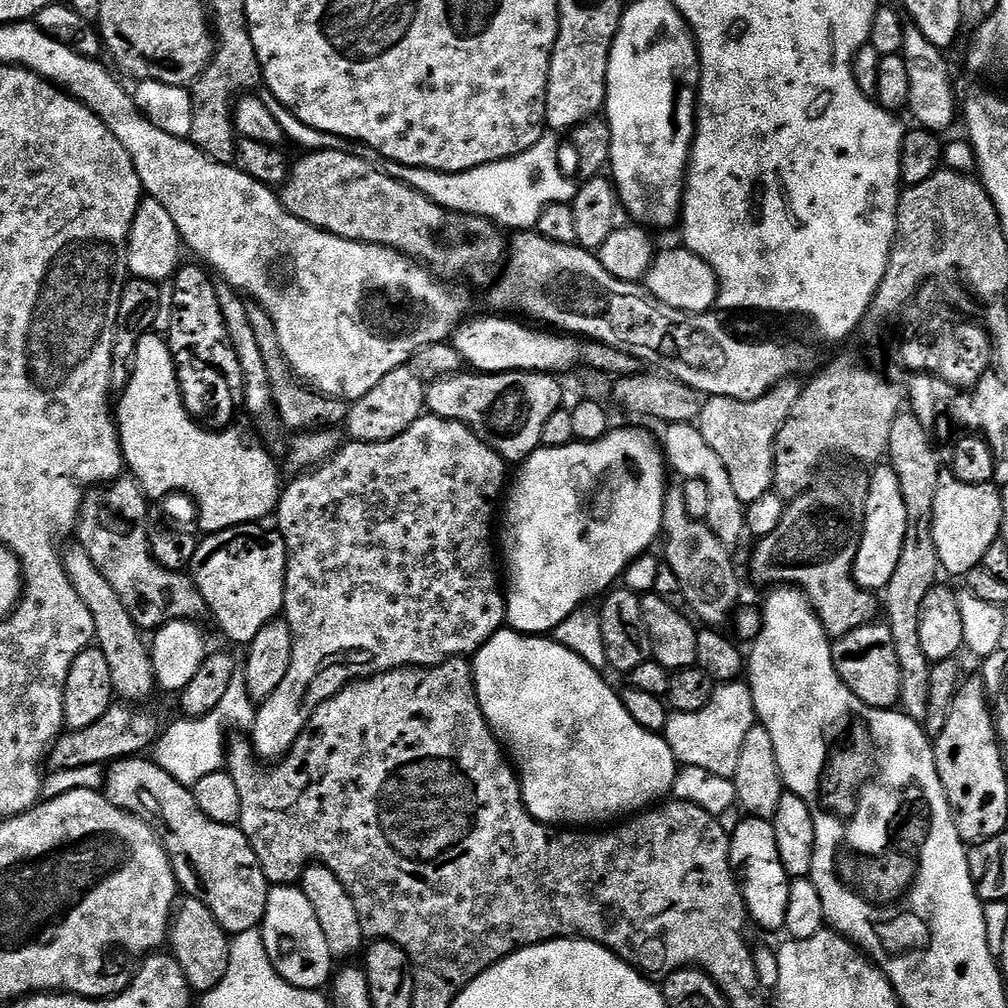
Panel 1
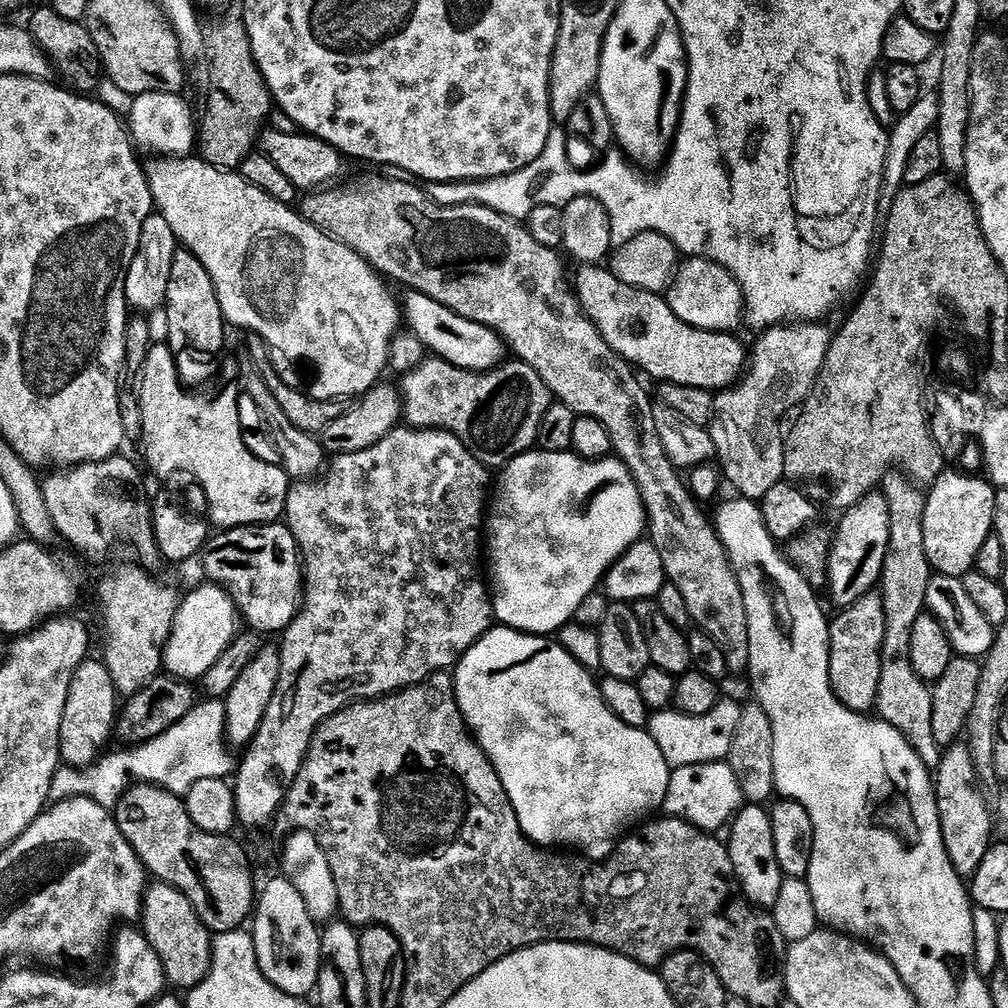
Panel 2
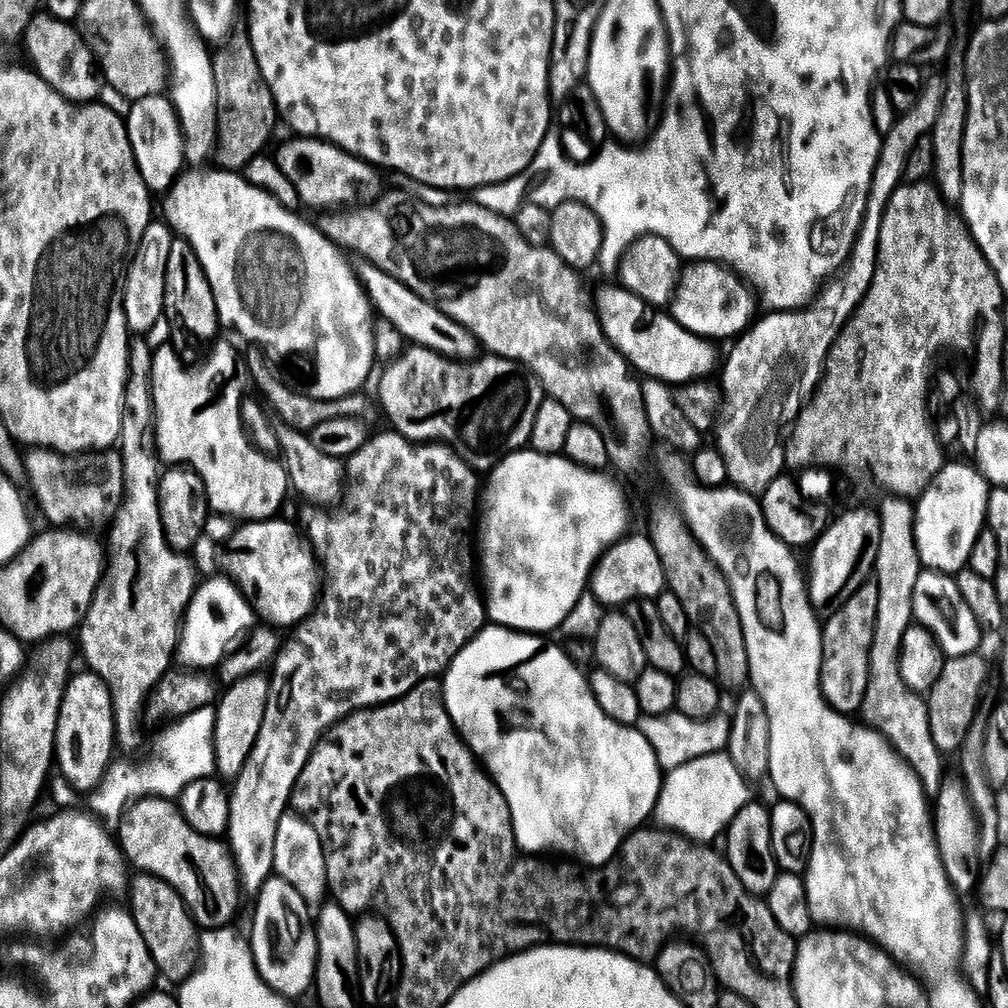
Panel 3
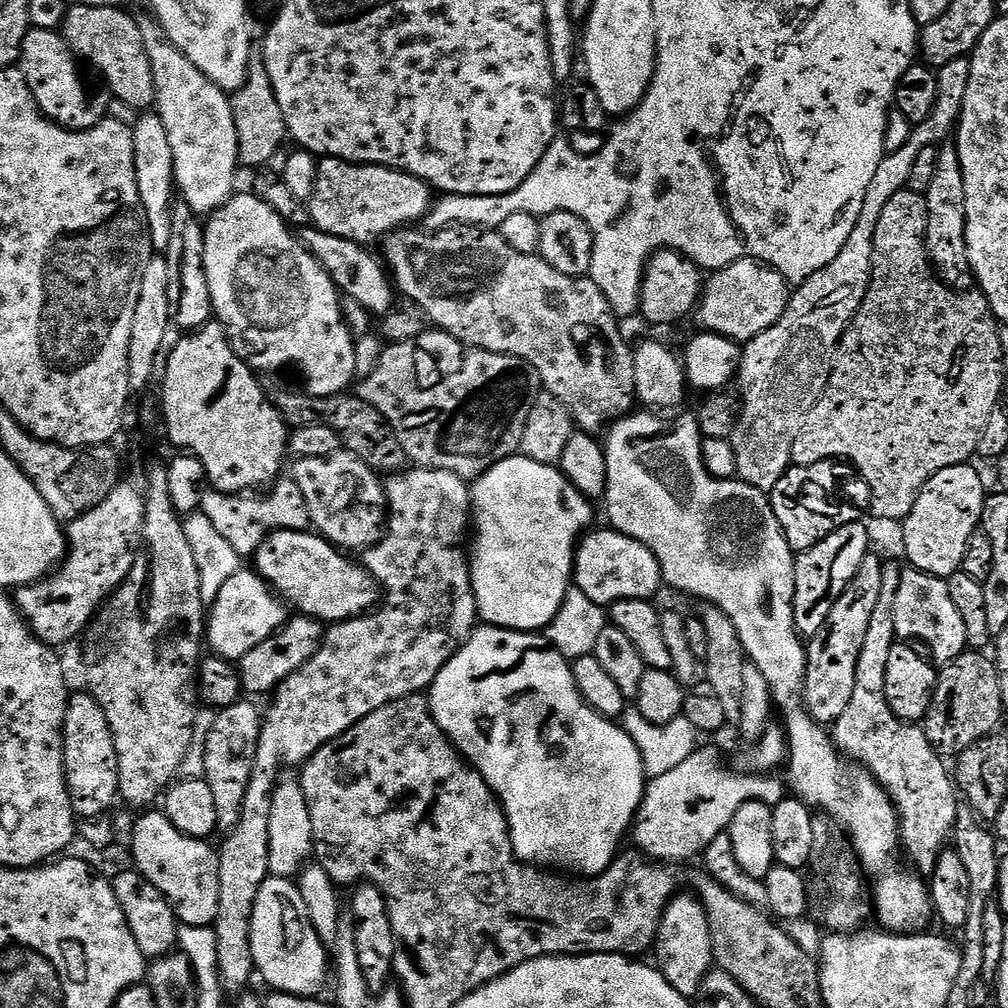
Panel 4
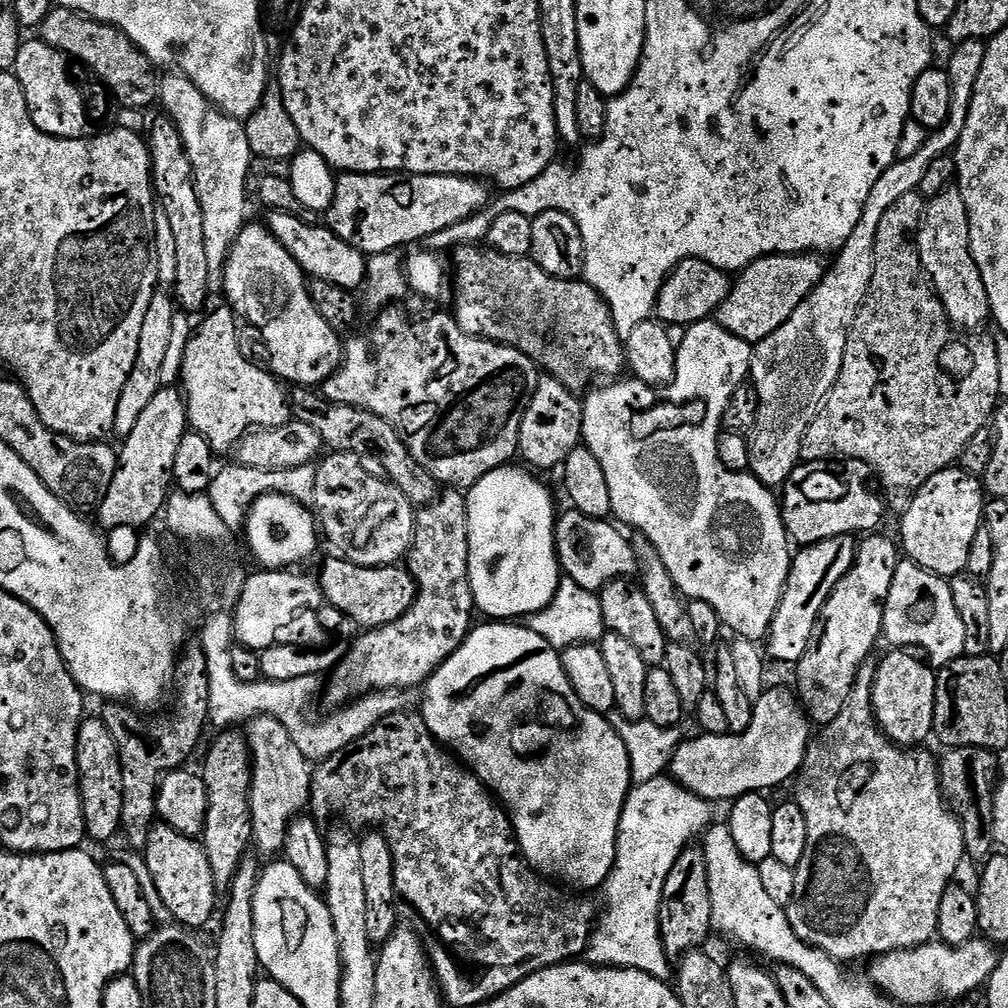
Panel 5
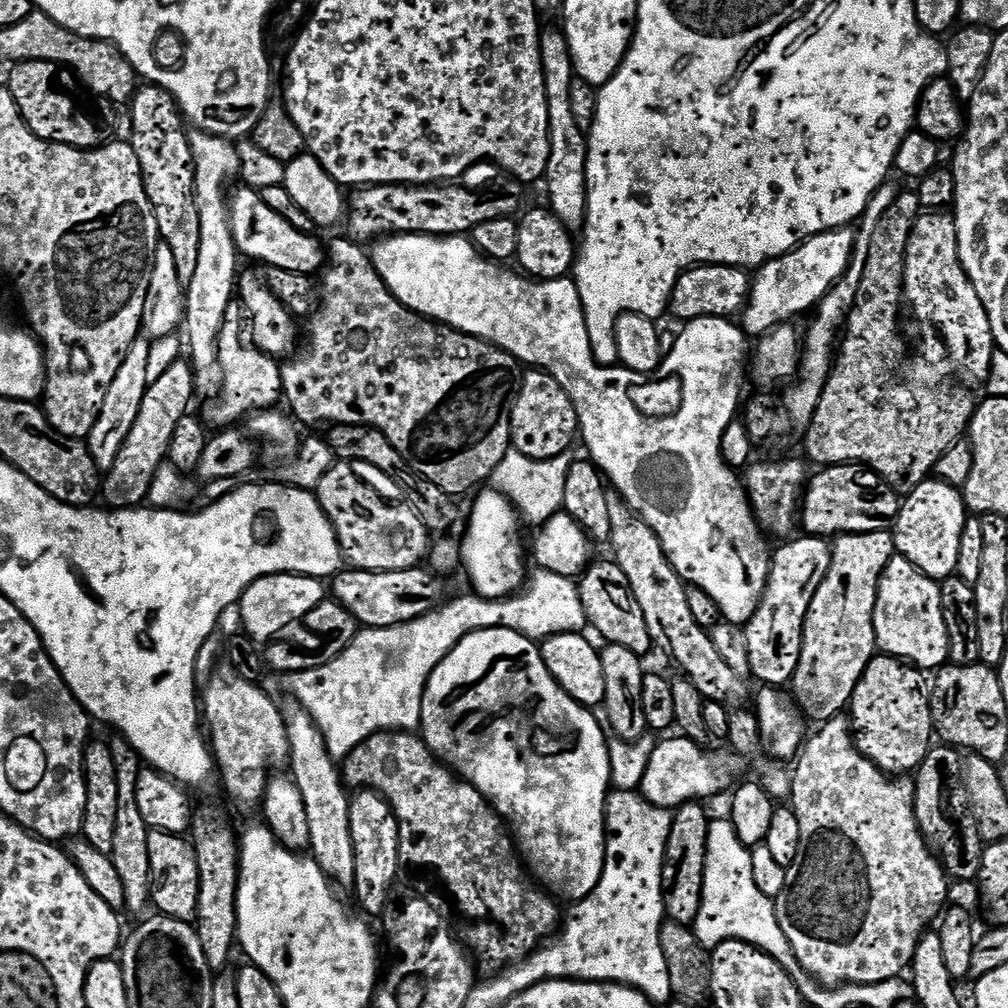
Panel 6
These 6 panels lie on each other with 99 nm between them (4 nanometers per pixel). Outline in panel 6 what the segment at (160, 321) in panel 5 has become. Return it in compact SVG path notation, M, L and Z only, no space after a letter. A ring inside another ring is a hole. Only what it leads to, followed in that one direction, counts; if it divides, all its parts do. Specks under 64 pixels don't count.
M137 338L130 346L130 354L118 366L118 374L114 374L114 382L106 390L106 398L102 398L102 410L86 438L90 454L97 468L107 470L114 466L126 438L130 438L130 430L138 419L138 410L142 410L142 398L148 389L146 370L149 369L151 343L147 339Z

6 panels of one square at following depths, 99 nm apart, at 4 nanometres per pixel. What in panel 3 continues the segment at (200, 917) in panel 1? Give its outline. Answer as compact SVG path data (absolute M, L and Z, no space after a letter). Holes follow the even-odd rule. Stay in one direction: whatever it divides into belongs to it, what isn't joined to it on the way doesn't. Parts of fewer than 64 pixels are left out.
M136 874L131 877L127 889L127 907L130 909L138 930L142 930L142 938L146 938L146 946L156 963L157 973L168 980L173 980L176 986L192 977L200 963L200 933L188 907L165 880L147 874Z

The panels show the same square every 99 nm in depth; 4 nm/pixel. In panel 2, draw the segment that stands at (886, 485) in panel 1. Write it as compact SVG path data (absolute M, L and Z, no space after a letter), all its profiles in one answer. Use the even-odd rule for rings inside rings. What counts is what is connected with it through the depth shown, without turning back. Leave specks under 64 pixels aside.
M883 491L868 492L847 511L840 520L840 529L835 529L832 552L828 556L826 588L832 591L837 609L849 608L855 600L862 598L862 594L873 591L879 585L890 546L890 506Z

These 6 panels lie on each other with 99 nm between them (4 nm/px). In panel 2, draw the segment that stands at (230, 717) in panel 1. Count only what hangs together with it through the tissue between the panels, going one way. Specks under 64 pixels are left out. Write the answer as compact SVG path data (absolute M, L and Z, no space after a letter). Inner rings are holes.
M204 700L192 708L182 722L164 731L150 742L133 745L126 752L107 753L105 758L112 766L118 766L116 780L123 786L135 780L168 789L179 796L186 796L195 782L205 778L225 779L236 768L235 759L228 754L225 706L221 700Z

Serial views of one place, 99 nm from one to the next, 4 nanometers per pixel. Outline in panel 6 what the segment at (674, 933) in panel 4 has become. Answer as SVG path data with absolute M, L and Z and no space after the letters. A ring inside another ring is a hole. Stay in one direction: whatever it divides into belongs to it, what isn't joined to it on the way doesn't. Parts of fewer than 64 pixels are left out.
M700 802L681 804L675 809L672 818L672 833L666 842L666 858L664 859L664 873L662 886L664 887L664 915L671 923L692 926L698 918L702 905L703 874L707 858L707 830L710 816L704 813L705 805Z

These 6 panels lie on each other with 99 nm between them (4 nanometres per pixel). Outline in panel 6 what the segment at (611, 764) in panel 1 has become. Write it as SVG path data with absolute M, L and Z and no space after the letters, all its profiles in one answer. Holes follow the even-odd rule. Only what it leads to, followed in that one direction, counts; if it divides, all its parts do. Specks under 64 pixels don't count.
M504 628L480 629L463 637L445 660L430 674L422 698L419 731L422 733L424 743L428 745L429 750L435 754L441 764L450 766L460 779L467 784L472 784L486 797L492 809L506 821L527 871L553 897L561 901L564 899L568 900L567 902L575 902L586 899L594 890L594 886L598 886L598 878L602 878L604 869L604 855L606 854L604 843L608 840L608 833L604 827L604 815L612 788L612 775L610 774L610 750L608 749L609 737L606 735L605 725L601 721L601 725L596 721L596 715L595 711L574 702L574 698L570 698L570 694L566 694L562 686L558 686L550 670L546 670L546 662L542 658L540 644L537 641L531 640L522 633Z

